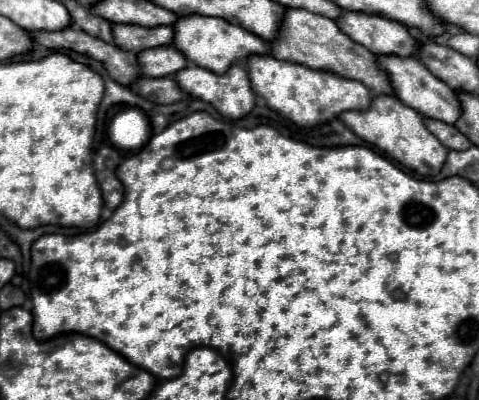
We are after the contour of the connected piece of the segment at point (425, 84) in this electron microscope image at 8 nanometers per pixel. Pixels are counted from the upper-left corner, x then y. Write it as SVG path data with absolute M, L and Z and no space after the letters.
M381 55L379 63L389 73L395 95L407 107L411 107L411 109L415 109L415 111L419 111L419 113L423 113L423 115L427 115L431 119L439 119L439 121L451 123L451 125L461 117L463 107L461 107L461 101L459 101L457 93L447 83L439 81L419 59L397 57L397 55Z

